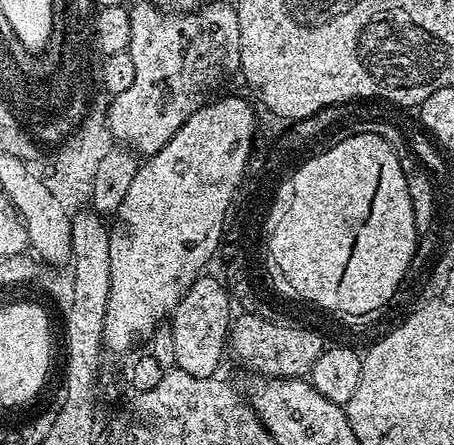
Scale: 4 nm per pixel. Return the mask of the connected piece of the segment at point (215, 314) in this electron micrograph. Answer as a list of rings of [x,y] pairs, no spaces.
[[[201,276],[196,279],[194,284],[190,284],[186,296],[182,296],[182,300],[170,315],[170,325],[174,334],[175,359],[177,361],[175,369],[190,372],[190,376],[198,376],[199,378],[211,378],[219,371],[216,369],[219,368],[220,361],[224,358],[224,350],[226,354],[228,331],[234,321],[234,313],[232,314],[234,302],[225,283],[219,277],[218,279],[208,277]]]

